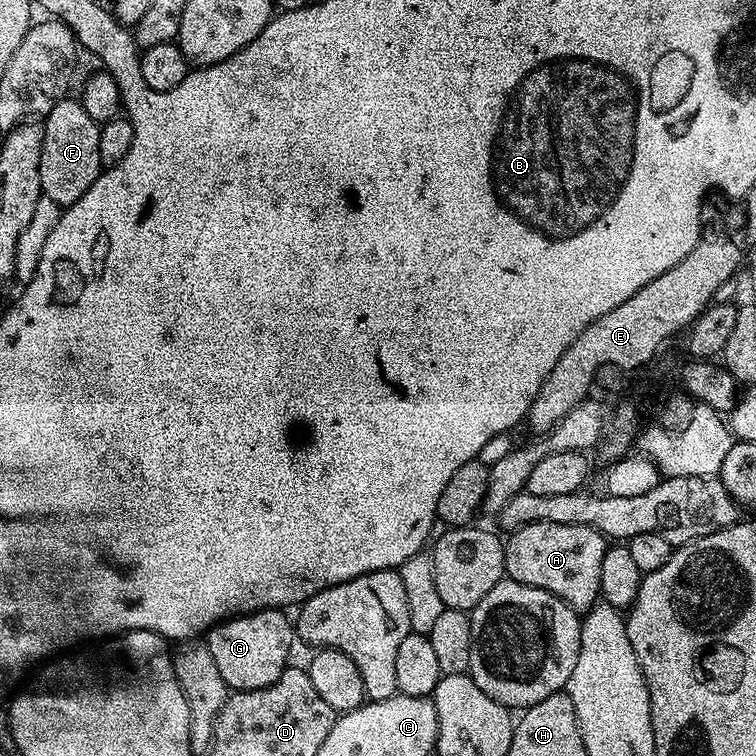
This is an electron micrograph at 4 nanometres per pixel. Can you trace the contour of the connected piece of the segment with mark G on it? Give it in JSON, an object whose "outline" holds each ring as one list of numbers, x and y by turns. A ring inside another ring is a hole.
{"outline":[[263,608,261,612,249,612,222,620,208,629,206,643,210,655,222,673,222,682,226,682,232,692,262,690,278,682,284,669,289,667,294,624,284,612,287,611,280,608]]}

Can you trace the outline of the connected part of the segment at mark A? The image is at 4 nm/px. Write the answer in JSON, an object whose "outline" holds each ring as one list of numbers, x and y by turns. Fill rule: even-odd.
{"outline":[[534,522,507,537,504,570,507,579,554,594,578,614,585,614,601,599,602,558,609,541,590,526,558,526,558,522]]}

